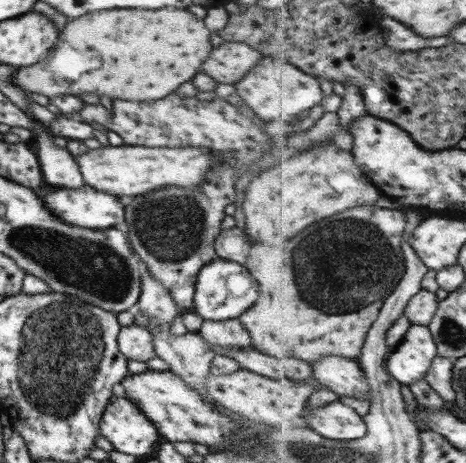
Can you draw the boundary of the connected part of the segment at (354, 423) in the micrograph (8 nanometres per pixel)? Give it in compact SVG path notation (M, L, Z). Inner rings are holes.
M339 400L319 409L311 409L307 413L307 421L315 432L335 441L352 441L368 435L368 424L364 417Z

